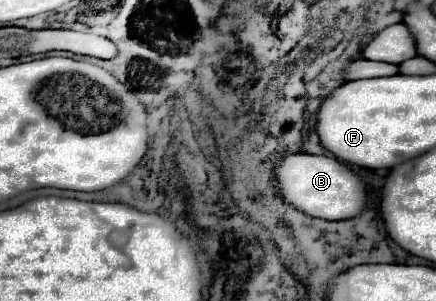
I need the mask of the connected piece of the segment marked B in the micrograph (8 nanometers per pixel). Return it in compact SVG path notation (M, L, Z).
M307 153L285 155L281 161L277 161L275 179L279 183L283 199L311 217L327 221L343 221L361 215L367 207L367 187L363 177L335 157L307 155Z

